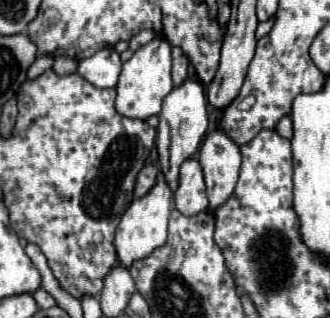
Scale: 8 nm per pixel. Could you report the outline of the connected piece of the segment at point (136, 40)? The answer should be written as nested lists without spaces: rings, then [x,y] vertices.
[[[143,31],[143,33],[137,33],[137,35],[129,41],[129,49],[131,49],[131,51],[137,51],[137,49],[139,49],[139,47],[143,47],[145,43],[149,43],[153,37],[155,37],[155,33],[153,33],[153,31]]]

